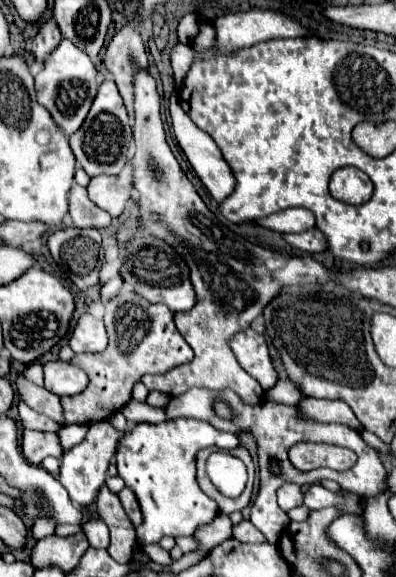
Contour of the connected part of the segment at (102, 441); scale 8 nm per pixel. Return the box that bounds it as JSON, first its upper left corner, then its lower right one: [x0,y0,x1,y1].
[58,423,120,507]

